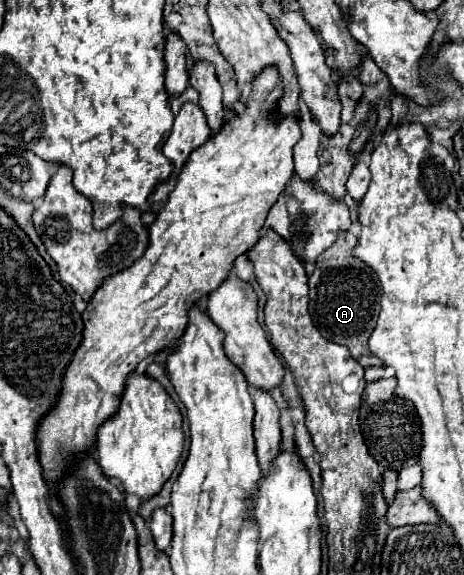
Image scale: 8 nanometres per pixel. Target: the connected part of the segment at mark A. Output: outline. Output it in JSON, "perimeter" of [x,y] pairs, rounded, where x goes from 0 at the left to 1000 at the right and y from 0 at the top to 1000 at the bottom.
{"perimeter":[[[741,405],[728,412],[728,419],[716,430],[707,430],[681,450],[681,471],[664,485],[668,548],[694,586],[746,600],[754,607],[754,617],[780,638],[797,638],[823,631],[793,607],[793,586],[819,544],[823,499],[806,471],[759,443],[763,430],[767,430],[767,412],[759,405]]]}

